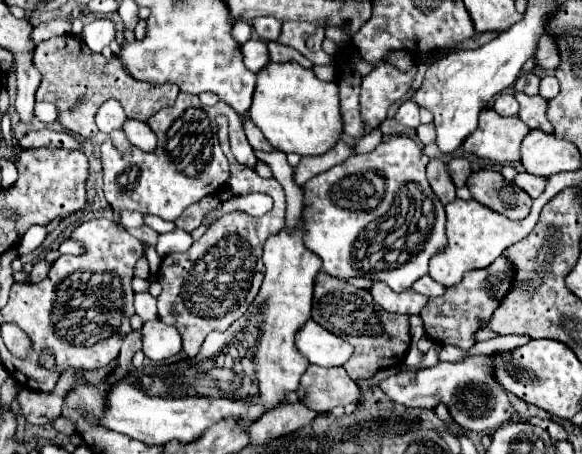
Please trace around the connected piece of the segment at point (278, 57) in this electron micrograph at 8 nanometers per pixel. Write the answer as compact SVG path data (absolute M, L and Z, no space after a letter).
M269 42L269 56L273 62L285 62L285 60L297 60L303 66L309 66L309 60L305 56L301 56L301 52L297 52L295 48L289 48L285 44L277 44L277 42Z

